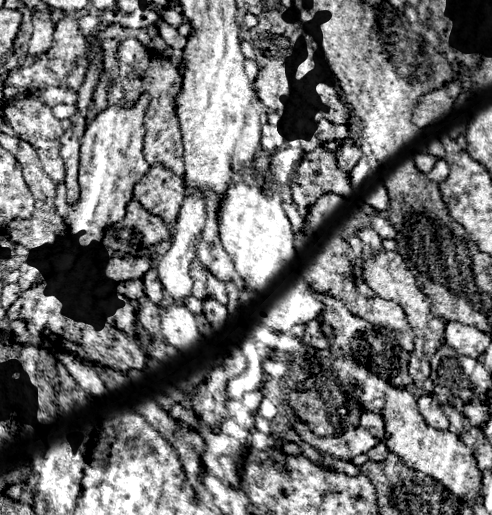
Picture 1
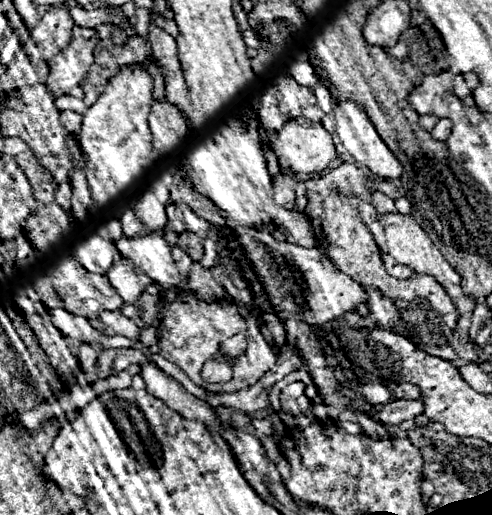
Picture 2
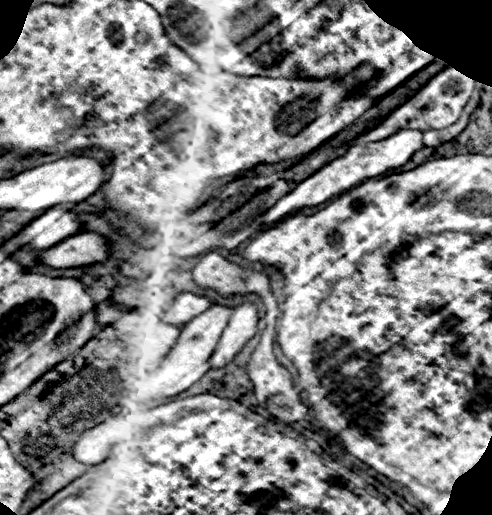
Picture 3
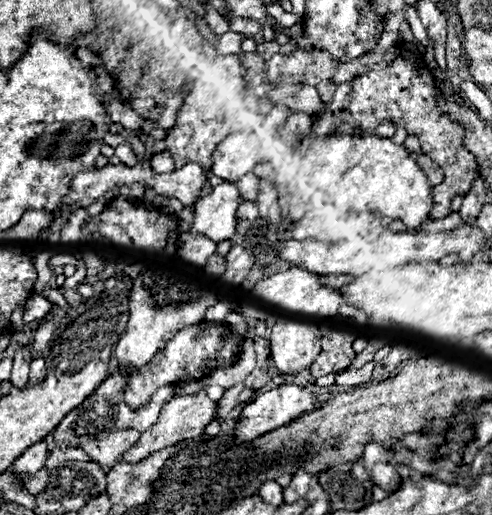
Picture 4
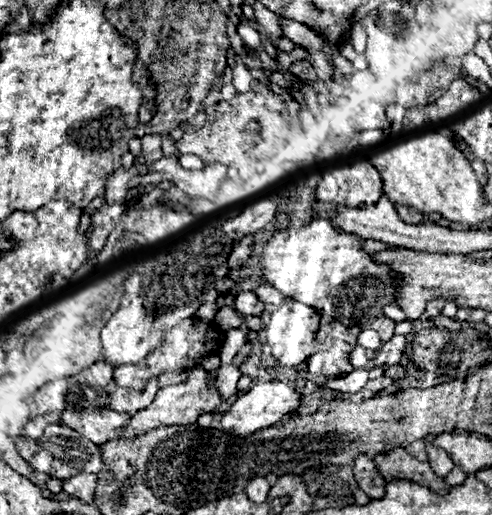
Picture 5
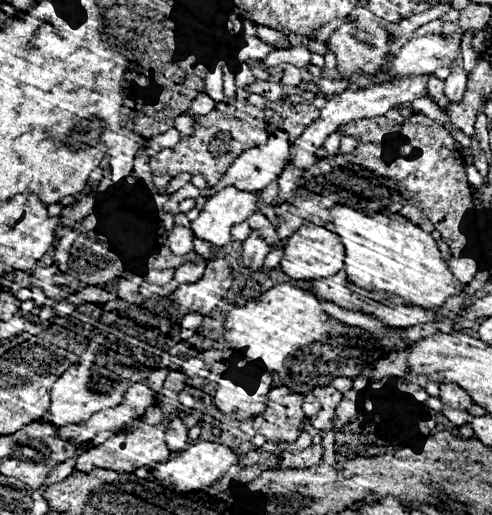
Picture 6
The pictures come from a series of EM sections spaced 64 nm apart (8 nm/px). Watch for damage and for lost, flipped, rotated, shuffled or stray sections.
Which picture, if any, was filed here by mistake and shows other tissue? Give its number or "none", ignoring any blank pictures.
3

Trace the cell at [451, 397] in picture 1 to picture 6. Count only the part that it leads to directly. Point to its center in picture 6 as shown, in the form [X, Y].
[15, 503]

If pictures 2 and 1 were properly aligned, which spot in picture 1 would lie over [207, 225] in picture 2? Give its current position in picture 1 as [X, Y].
[229, 291]

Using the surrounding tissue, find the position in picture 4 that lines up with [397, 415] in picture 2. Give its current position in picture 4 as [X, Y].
[18, 356]

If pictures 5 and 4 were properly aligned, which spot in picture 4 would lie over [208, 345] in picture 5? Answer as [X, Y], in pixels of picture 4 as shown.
[215, 352]

